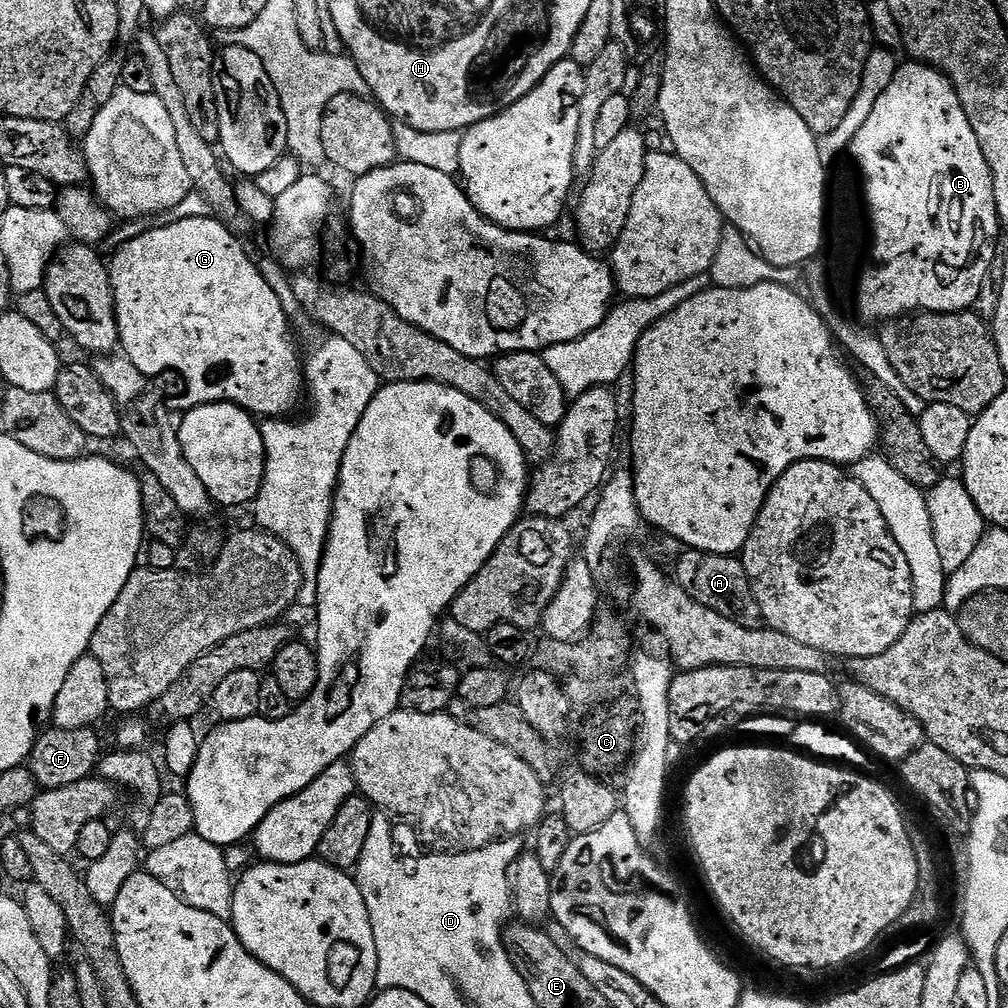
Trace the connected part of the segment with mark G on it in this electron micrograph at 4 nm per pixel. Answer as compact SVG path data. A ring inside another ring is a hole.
M201 218L199 220L172 220L171 222L167 222L168 224L164 224L161 228L152 228L149 232L144 232L141 236L136 236L133 240L128 240L124 245L121 246L120 249L117 250L116 253L113 254L112 260L110 256L110 271L112 274L112 297L114 298L114 306L116 307L116 325L118 326L118 330L120 331L120 342L119 347L122 349L123 355L127 356L130 362L134 362L134 366L138 366L138 370L142 370L142 374L149 378L155 378L155 376L160 376L163 372L173 372L176 376L181 376L184 379L184 389L181 390L180 396L172 396L169 400L166 400L167 407L169 409L175 410L177 413L183 414L188 411L190 408L197 408L198 406L202 406L203 404L223 404L225 402L229 404L238 404L245 408L246 411L251 412L253 416L257 418L284 418L289 414L295 413L292 412L296 408L296 403L299 402L300 396L302 400L302 393L306 388L306 372L302 367L302 356L300 360L300 356L296 353L296 344L292 341L292 332L288 329L288 316L284 313L284 304L280 301L280 296L275 292L274 289L268 285L268 280L266 277L260 273L260 268L255 264L254 261L248 257L248 252L244 249L244 244L239 240L238 237L235 236L233 229L229 227L229 225L225 223L221 223L219 219L216 218ZM221 368L224 373L221 374L220 380L212 380L212 375L215 374L216 371Z

